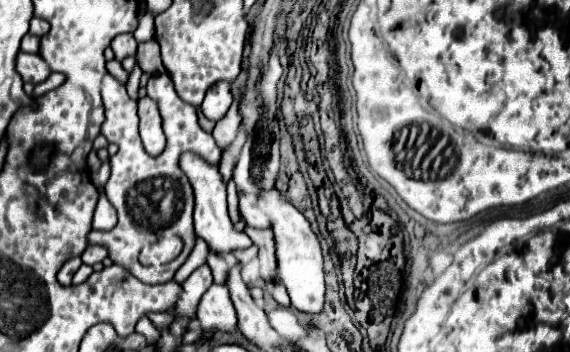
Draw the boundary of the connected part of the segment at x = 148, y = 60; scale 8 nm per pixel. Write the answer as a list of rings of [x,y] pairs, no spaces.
[[[156,40],[140,44],[136,60],[138,60],[138,64],[140,64],[140,68],[144,72],[150,72],[150,74],[162,74],[162,72],[166,72],[164,64],[162,64],[162,58],[160,58],[160,46],[156,44]]]

